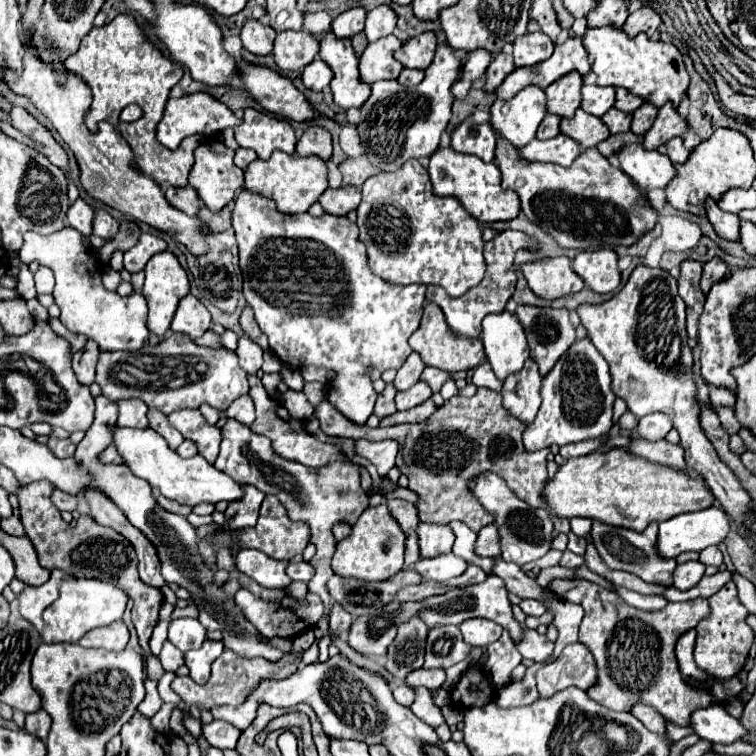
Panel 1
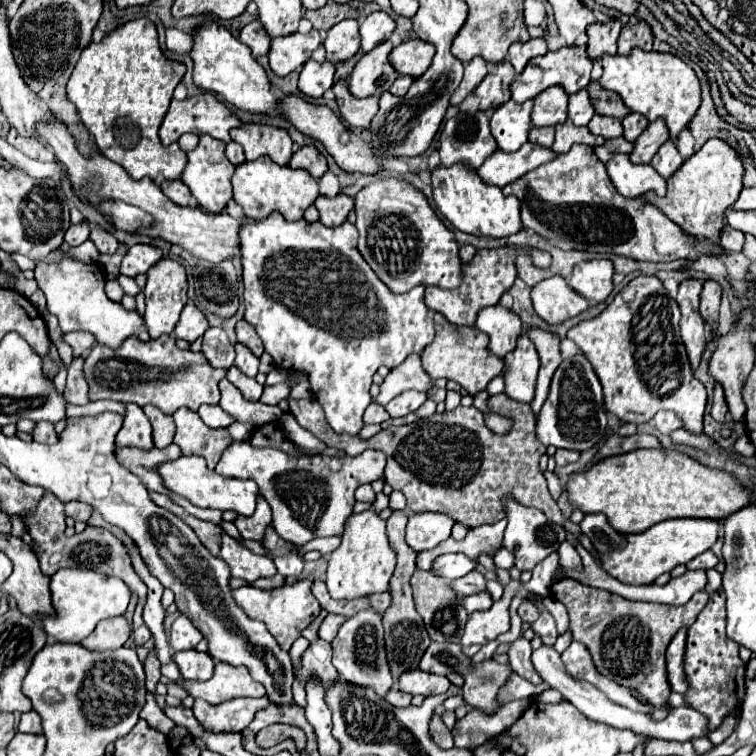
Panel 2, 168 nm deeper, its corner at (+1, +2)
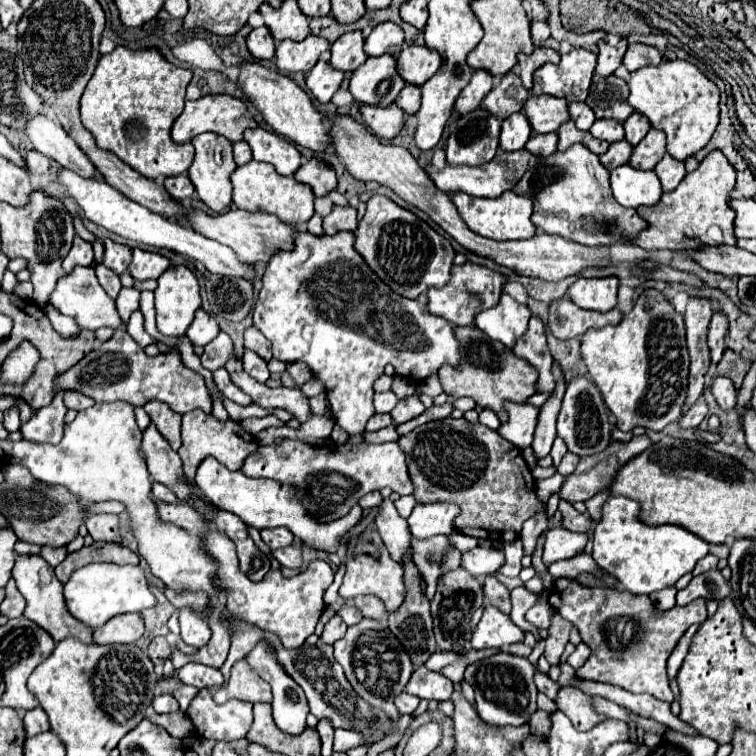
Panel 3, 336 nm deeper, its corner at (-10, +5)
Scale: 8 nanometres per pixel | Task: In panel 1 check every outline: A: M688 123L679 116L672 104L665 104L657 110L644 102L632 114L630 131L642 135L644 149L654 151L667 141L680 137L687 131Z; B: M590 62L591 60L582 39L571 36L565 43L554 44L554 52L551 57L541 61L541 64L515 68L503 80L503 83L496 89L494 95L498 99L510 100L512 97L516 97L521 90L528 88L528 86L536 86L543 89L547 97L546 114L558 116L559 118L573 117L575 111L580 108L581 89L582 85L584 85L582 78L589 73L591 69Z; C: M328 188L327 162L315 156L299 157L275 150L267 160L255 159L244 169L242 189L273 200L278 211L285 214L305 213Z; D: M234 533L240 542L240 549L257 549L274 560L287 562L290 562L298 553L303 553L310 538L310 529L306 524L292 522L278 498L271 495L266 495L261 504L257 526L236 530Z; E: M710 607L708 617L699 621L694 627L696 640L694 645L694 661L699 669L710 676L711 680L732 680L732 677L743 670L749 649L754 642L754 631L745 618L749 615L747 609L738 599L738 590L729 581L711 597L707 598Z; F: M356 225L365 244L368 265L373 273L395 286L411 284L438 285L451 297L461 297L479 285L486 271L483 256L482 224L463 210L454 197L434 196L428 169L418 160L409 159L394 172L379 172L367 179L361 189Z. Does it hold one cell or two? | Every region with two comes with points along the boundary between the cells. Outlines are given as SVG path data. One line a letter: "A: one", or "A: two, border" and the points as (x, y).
A: two, border (658, 110), (652, 124), (642, 135)
B: two, border (581, 78), (575, 71), (567, 72), (559, 79), (553, 81), (544, 90)
C: one
D: one
E: one
F: one

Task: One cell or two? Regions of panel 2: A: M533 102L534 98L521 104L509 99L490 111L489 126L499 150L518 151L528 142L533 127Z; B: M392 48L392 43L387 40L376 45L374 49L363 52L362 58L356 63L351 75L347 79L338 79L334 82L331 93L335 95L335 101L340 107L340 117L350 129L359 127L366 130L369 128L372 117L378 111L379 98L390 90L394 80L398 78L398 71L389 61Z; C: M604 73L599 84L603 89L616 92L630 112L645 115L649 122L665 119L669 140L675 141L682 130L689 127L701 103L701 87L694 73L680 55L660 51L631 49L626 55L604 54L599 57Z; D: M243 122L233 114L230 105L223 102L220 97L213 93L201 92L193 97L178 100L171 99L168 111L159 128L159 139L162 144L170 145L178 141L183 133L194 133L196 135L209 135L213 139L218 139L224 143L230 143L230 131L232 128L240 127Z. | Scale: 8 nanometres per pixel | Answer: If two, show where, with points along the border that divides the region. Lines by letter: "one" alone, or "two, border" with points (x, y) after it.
A: one
B: two, border (347, 79), (347, 88), (355, 96), (365, 97), (374, 95), (378, 98)
C: one
D: one

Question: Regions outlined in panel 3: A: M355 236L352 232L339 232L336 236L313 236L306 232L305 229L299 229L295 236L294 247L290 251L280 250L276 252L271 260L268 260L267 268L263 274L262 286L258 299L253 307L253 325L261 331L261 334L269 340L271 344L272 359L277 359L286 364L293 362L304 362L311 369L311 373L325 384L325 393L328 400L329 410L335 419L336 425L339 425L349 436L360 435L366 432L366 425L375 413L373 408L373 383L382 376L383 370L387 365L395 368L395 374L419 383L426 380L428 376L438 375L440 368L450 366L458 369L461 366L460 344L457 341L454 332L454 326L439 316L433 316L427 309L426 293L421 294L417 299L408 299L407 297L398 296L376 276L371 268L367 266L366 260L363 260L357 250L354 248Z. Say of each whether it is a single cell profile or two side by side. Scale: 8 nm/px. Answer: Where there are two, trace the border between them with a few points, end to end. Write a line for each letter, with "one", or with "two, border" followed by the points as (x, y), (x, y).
A: one

